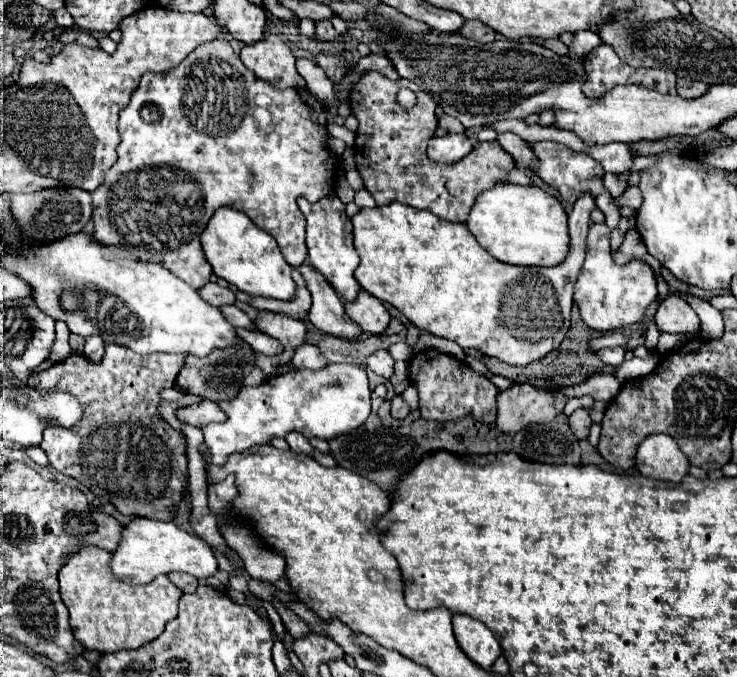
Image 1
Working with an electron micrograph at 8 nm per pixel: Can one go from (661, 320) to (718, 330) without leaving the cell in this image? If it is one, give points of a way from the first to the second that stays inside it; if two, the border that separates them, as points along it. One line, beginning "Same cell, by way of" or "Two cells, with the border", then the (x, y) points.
Two cells, with the border (686, 297), (687, 301), (692, 305), (694, 312), (698, 314), (698, 318), (700, 318), (701, 328), (698, 336)

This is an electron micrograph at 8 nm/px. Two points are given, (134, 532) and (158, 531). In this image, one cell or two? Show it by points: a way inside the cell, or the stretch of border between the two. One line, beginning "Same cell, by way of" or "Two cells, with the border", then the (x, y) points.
Same cell, by way of (146, 531)

